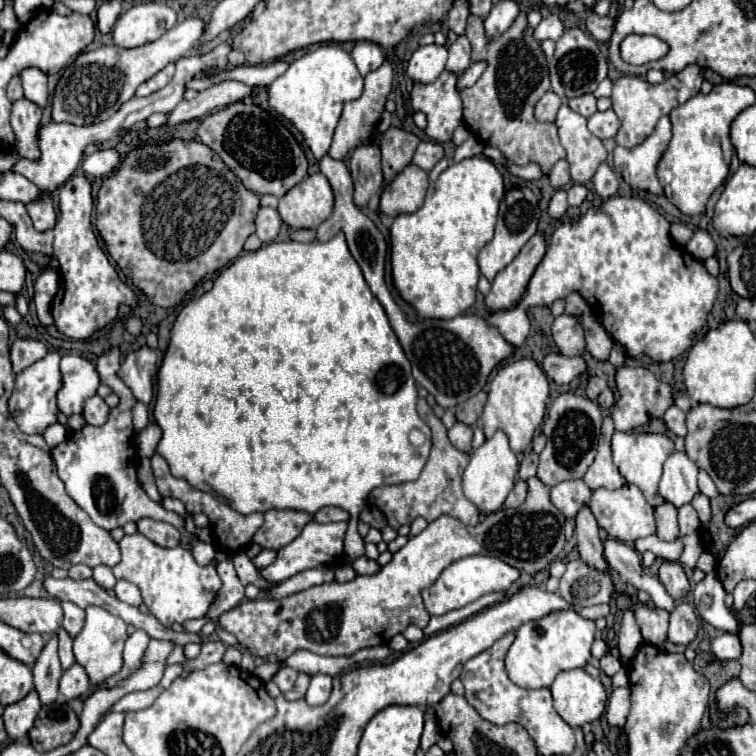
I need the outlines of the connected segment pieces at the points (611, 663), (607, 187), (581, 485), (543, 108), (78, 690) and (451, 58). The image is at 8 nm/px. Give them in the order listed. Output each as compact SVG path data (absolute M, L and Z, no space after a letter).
M604 655L604 657L600 659L600 669L602 669L608 677L612 677L620 667L622 667L622 665L620 665L618 657L614 657L614 655Z
M602 163L598 167L592 183L594 183L594 193L600 195L602 199L610 199L618 191L618 177L616 177L616 173L606 163Z
M570 479L550 487L550 501L562 511L568 519L574 519L578 509L590 503L590 489L582 479Z
M548 91L536 103L536 121L554 121L560 105L562 105L562 99L558 95L554 95L554 91Z
M74 663L70 669L66 669L60 677L60 693L66 699L76 699L78 695L86 693L90 689L90 679L82 665Z
M458 37L450 47L448 47L450 55L448 55L448 63L446 63L446 71L460 75L470 67L470 41L466 37Z

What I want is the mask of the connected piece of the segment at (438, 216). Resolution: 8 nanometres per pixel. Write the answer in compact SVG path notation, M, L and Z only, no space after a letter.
M470 157L470 159L464 159L460 163L452 163L440 177L436 183L430 185L428 189L428 195L426 195L426 201L424 205L416 211L416 213L410 213L410 215L398 215L390 227L390 263L392 263L392 281L394 281L394 287L398 289L400 297L410 303L418 317L422 319L452 319L456 315L462 315L464 311L468 311L474 301L476 301L476 285L478 285L478 279L480 279L480 269L478 269L478 253L480 249L492 239L494 235L494 225L496 225L496 215L498 215L498 203L500 199L504 197L504 181L502 181L502 175L500 171L496 169L496 165L486 159L486 157Z

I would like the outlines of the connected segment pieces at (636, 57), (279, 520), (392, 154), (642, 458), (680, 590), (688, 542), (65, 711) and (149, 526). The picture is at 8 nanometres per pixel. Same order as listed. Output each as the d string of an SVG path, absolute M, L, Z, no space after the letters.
M628 35L620 43L622 61L630 65L650 63L650 61L662 59L666 53L668 53L668 45L662 39L650 37L650 35Z
M266 511L264 513L264 525L256 531L254 543L262 545L264 549L282 549L286 543L294 541L304 525L308 525L314 519L314 515L304 513L304 511Z
M390 127L380 135L380 149L382 149L382 171L384 171L384 185L388 185L410 161L418 147L420 139L412 137L410 133Z
M616 431L612 435L612 455L614 455L614 463L620 469L622 477L640 487L640 491L644 493L646 501L652 507L658 507L664 503L662 495L658 493L658 481L662 477L662 465L664 461L674 453L674 441L668 435L656 435L656 433L620 433Z
M664 561L660 565L658 577L674 601L682 601L686 597L686 593L690 591L690 581L684 573L684 567L676 561Z
M686 535L686 537L680 537L682 543L684 543L684 553L680 557L680 563L688 569L694 569L696 567L696 561L698 561L698 555L704 551L702 549L702 543L698 539L698 535Z
M60 703L44 705L34 721L34 727L30 729L30 743L38 751L50 751L70 743L78 727L80 721L72 707Z
M140 519L138 531L160 547L180 545L180 533L170 523L162 523L162 521L154 521L154 519Z

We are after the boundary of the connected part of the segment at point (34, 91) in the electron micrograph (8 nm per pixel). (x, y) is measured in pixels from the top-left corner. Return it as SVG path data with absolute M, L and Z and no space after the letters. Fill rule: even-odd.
M24 69L20 73L24 85L24 97L36 103L38 107L46 107L48 103L48 85L46 75L40 69Z

